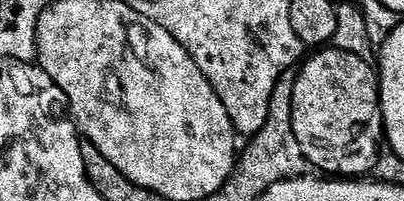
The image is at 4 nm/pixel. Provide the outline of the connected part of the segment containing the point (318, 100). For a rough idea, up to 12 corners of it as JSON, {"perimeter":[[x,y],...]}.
{"perimeter":[[319,50],[284,180],[366,177],[386,134],[379,74]]}

